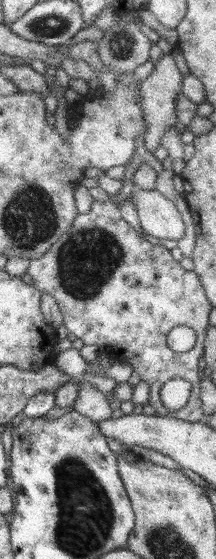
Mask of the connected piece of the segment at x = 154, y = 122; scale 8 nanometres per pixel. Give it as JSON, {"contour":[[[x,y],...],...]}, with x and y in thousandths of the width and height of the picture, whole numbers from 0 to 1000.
{"contour":[[[755,97],[741,109],[713,116],[704,132],[648,148],[648,179],[667,215],[685,222],[667,254],[676,267],[704,275],[731,263],[745,263],[741,247],[750,247],[750,240],[769,240],[769,233],[787,225],[833,224],[824,211],[815,211],[815,181],[824,181],[824,170],[843,170],[843,145],[847,134],[824,125],[796,98]]]}

